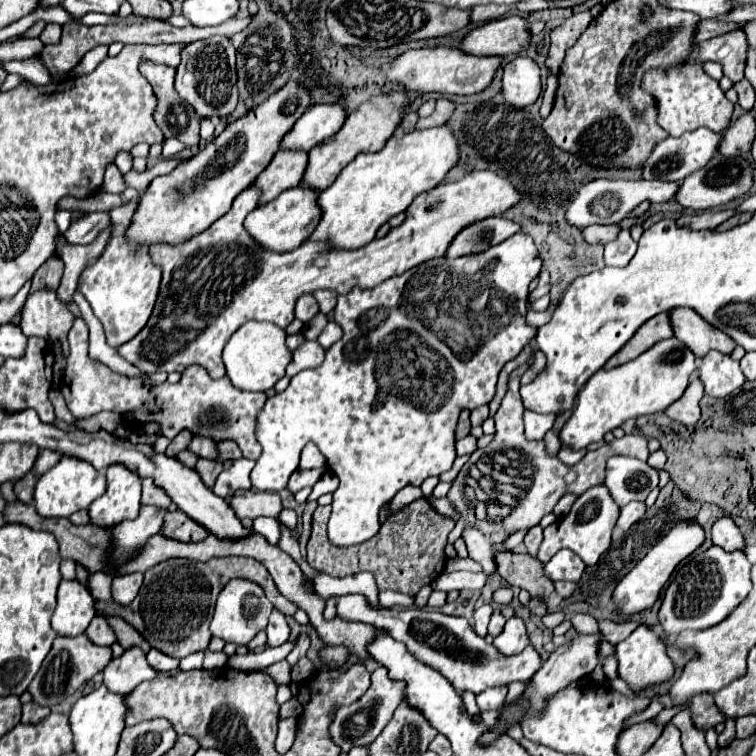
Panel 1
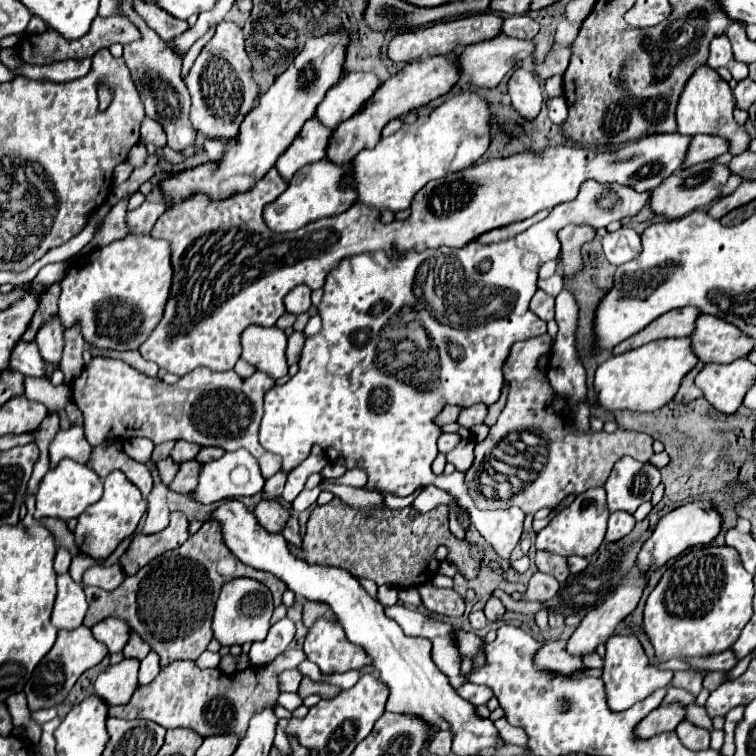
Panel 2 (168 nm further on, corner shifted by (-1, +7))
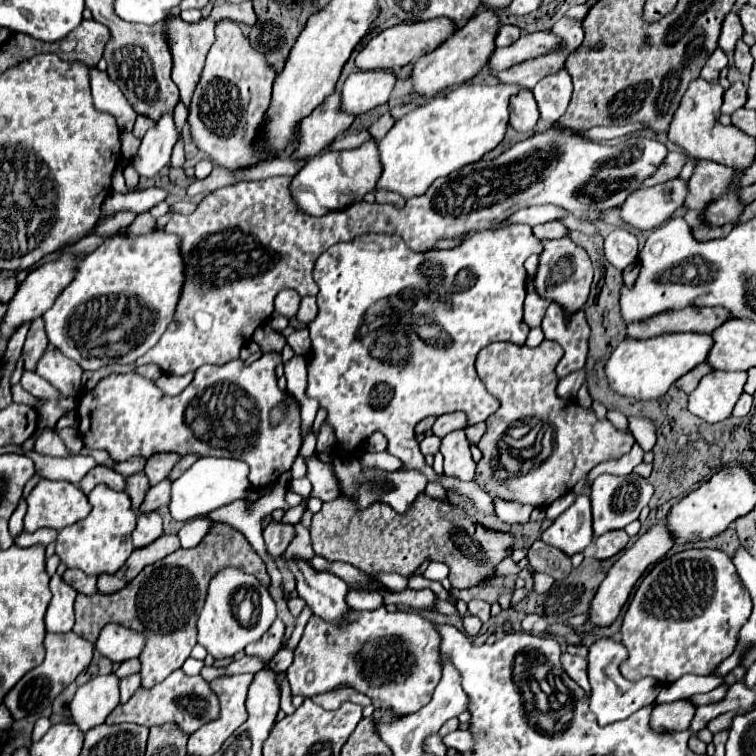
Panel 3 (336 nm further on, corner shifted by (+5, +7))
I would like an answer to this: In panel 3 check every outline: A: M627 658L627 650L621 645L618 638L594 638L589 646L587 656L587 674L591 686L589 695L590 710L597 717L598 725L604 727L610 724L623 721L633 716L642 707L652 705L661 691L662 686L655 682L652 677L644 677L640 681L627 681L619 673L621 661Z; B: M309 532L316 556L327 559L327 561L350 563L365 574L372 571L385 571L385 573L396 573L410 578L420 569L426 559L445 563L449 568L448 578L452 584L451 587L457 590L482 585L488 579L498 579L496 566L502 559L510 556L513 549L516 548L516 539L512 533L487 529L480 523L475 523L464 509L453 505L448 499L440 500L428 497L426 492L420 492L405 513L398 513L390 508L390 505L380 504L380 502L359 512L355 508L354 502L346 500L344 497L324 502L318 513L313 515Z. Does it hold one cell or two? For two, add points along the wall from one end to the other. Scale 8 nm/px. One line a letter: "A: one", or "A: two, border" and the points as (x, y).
A: one
B: one

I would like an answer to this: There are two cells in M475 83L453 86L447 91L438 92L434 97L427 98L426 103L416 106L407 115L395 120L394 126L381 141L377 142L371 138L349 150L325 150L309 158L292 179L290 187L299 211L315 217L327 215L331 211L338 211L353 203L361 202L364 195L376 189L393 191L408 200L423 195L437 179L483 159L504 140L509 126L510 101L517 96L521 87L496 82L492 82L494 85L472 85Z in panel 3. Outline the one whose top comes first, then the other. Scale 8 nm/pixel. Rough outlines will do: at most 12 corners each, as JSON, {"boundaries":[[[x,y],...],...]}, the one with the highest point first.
{"boundaries":[[[521,87],[438,92],[377,142],[405,200],[501,144]],[[371,138],[309,158],[290,191],[319,217],[361,202],[382,170]]]}

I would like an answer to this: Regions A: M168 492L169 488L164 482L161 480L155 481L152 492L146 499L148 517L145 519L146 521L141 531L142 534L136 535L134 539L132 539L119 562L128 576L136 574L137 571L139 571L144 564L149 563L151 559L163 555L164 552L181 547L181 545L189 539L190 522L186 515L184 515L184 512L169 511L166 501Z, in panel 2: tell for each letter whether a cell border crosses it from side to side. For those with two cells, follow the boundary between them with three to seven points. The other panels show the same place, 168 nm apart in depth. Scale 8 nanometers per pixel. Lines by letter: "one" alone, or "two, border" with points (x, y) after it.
A: two, border (171, 512), (168, 516), (168, 523), (164, 527), (157, 532), (142, 534)

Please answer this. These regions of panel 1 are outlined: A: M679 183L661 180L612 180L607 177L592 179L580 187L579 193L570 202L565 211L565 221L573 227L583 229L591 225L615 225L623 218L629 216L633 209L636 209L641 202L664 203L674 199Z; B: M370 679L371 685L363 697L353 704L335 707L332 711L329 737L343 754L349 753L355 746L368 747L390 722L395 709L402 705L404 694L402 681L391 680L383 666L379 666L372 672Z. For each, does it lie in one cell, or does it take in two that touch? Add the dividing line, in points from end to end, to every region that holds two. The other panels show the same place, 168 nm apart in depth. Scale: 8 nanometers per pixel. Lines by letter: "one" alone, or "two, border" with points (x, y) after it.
A: one
B: one

